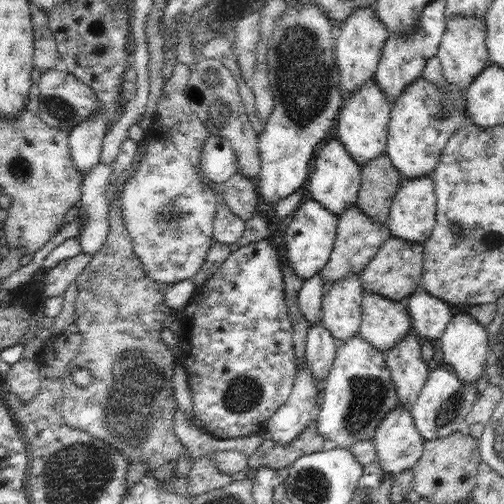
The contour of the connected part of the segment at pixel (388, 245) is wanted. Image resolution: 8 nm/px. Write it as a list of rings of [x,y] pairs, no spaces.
[[[390,236],[360,273],[364,292],[384,295],[384,297],[396,301],[410,297],[422,282],[423,258],[424,247],[422,243]]]

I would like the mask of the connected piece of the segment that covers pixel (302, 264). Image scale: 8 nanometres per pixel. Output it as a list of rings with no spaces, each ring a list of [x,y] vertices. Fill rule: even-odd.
[[[310,199],[300,205],[285,222],[284,241],[286,241],[286,251],[288,251],[286,257],[288,257],[290,267],[300,275],[302,280],[305,281],[320,272],[329,261],[334,248],[338,217],[320,202]]]

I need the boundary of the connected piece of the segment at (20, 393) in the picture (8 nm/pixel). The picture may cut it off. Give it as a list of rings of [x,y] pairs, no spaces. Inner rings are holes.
[[[21,358],[4,374],[4,389],[16,394],[22,404],[30,402],[40,388],[39,366],[34,360]]]

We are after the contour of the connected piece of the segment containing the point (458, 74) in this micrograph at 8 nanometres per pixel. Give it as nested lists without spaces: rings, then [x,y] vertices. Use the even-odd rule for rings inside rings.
[[[456,14],[445,17],[446,30],[442,35],[437,53],[446,82],[466,90],[478,74],[489,65],[489,53],[486,47],[486,23],[480,17]]]

